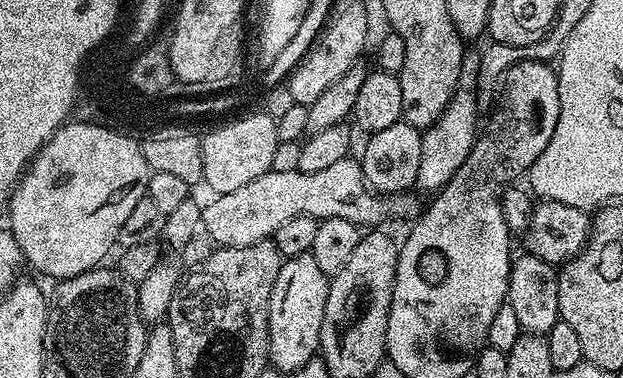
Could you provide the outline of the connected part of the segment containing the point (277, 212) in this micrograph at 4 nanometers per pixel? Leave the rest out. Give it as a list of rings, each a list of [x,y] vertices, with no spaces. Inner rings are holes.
[[[348,157],[321,169],[317,173],[266,171],[261,177],[233,189],[233,193],[215,195],[211,204],[203,207],[202,230],[219,247],[244,247],[271,239],[275,230],[289,217],[308,215],[314,219],[345,217],[360,225],[383,225],[386,219],[414,221],[421,214],[420,196],[415,193],[381,195],[372,191],[363,176],[363,165],[358,158]]]

